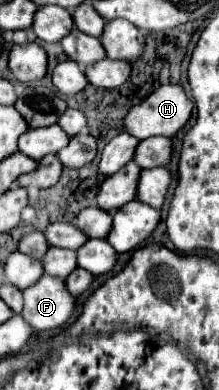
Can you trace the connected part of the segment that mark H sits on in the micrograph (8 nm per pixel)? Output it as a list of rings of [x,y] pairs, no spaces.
[[[163,84],[163,86],[155,88],[145,100],[131,106],[131,110],[127,112],[127,116],[123,120],[125,132],[139,138],[139,140],[145,140],[149,136],[167,136],[167,138],[171,138],[189,120],[191,110],[193,110],[193,104],[189,102],[189,98],[185,96],[185,90],[179,84]]]

